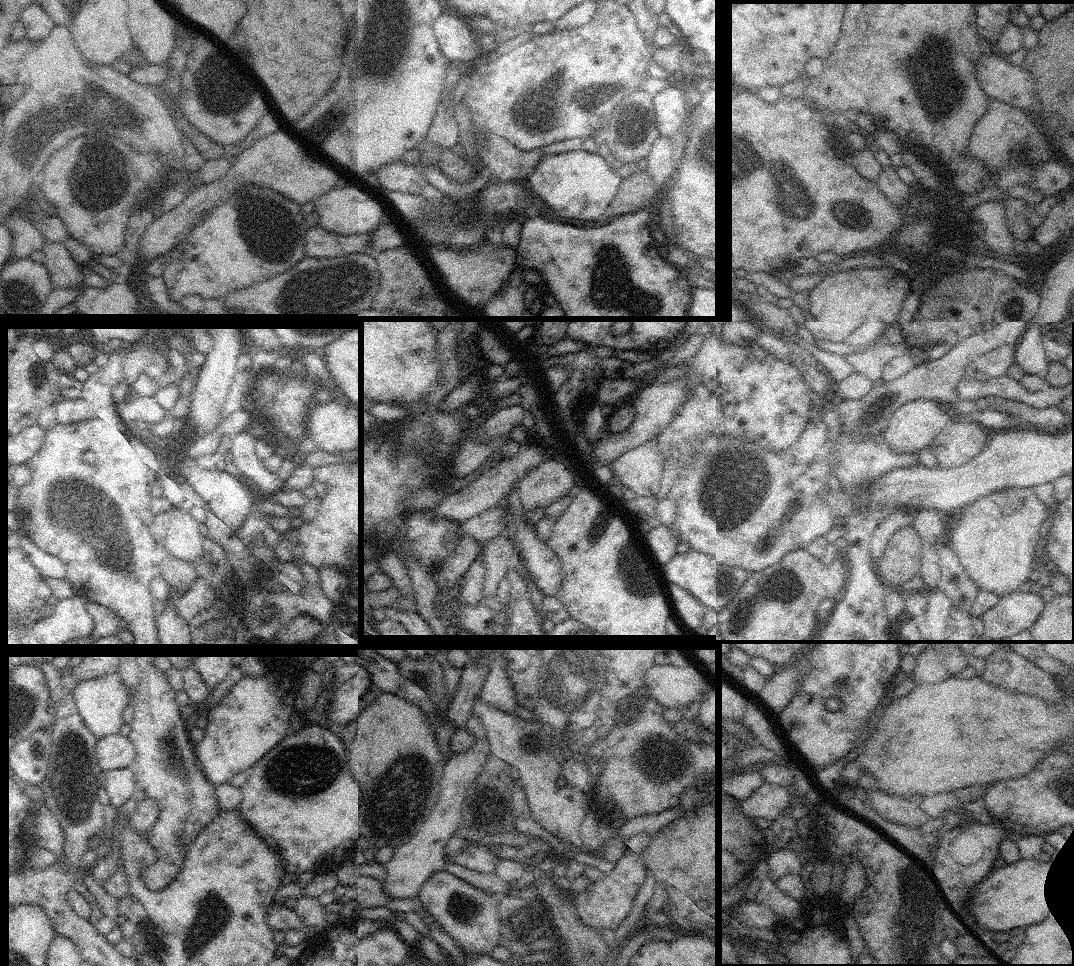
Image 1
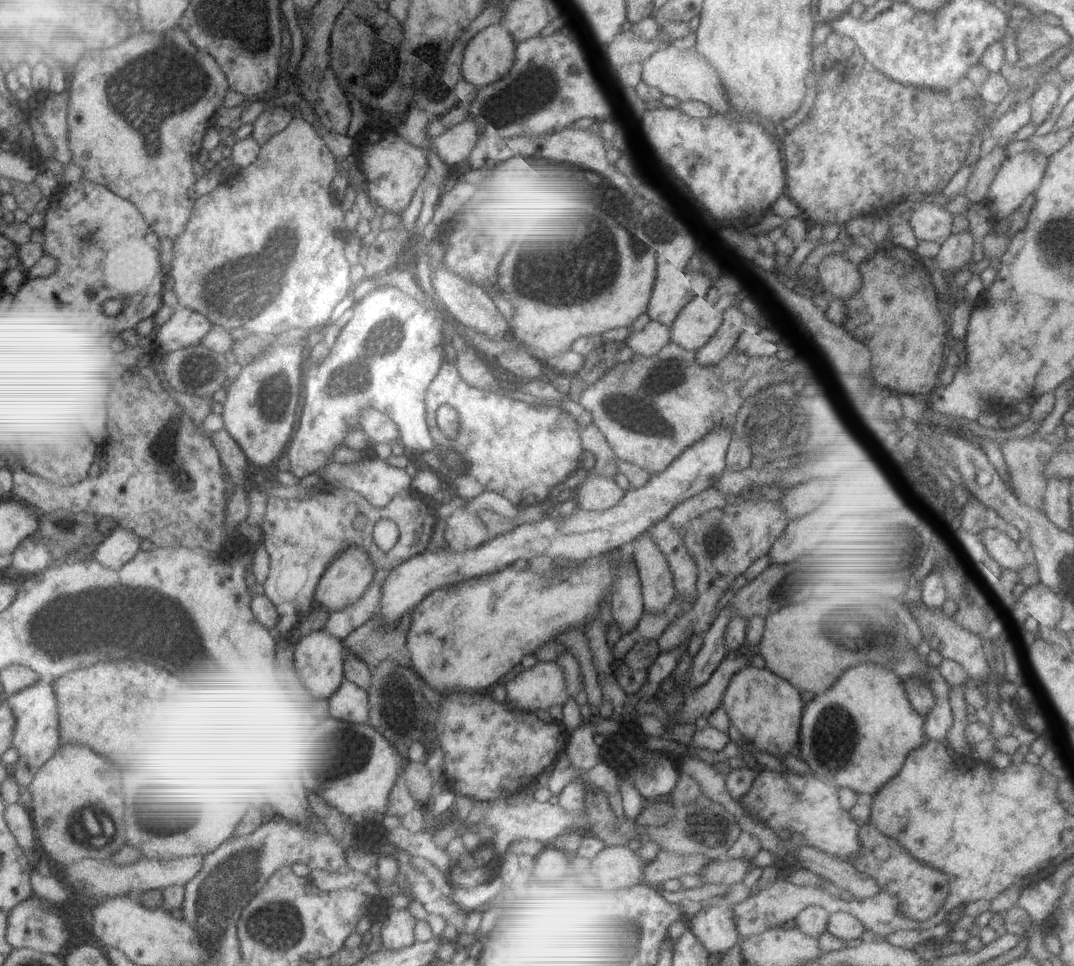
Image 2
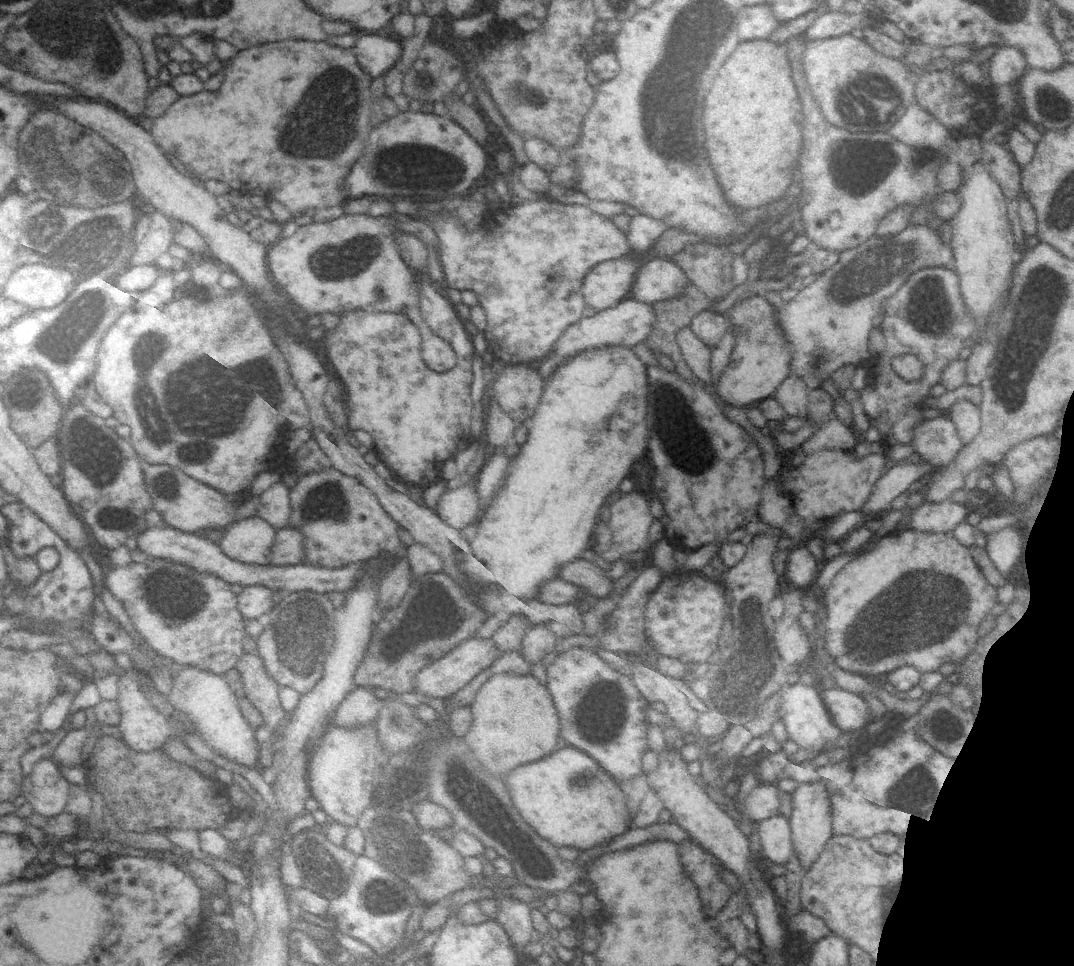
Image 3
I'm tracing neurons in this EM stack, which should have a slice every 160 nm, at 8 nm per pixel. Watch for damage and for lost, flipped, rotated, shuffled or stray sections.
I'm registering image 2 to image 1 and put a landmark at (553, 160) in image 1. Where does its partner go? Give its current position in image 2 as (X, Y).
(240, 446)

